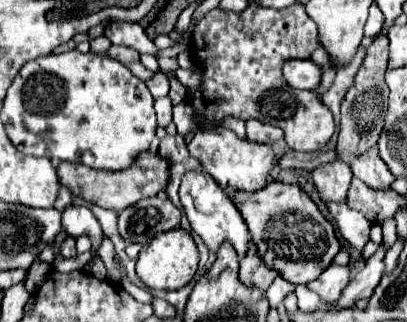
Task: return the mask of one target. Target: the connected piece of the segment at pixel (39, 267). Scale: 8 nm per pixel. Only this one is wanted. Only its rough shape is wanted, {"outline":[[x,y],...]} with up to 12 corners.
{"outline":[[35,260],[24,282],[29,293],[34,291],[47,276],[49,266]]}

